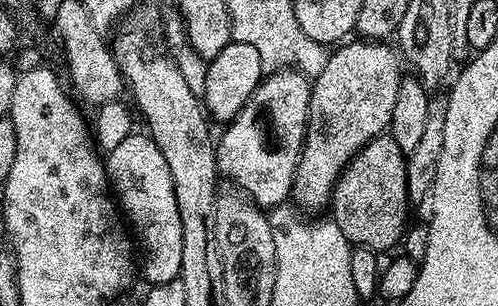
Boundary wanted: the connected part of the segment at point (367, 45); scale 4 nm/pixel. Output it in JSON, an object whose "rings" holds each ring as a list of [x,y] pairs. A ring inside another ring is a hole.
{"rings":[[[382,41],[357,42],[339,46],[331,54],[324,73],[316,76],[310,88],[310,120],[306,123],[306,142],[302,145],[302,155],[298,159],[292,192],[293,202],[306,213],[322,211],[325,207],[327,210],[331,206],[334,187],[342,171],[375,137],[389,128],[392,108],[396,106],[396,93],[400,93],[404,72],[398,64],[399,52]]]}

